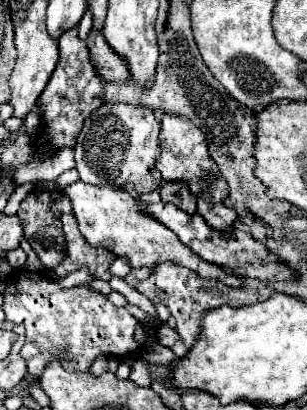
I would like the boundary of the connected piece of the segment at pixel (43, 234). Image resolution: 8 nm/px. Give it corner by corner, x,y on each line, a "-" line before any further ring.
31,189
29,195
21,201
21,207
17,213
23,225
25,239
29,241
31,249
37,253
43,267
47,269
55,269
63,261
63,255
65,255
65,239
63,239
63,229
59,221
63,213
71,213
71,201
67,199
65,189
53,189
53,191

